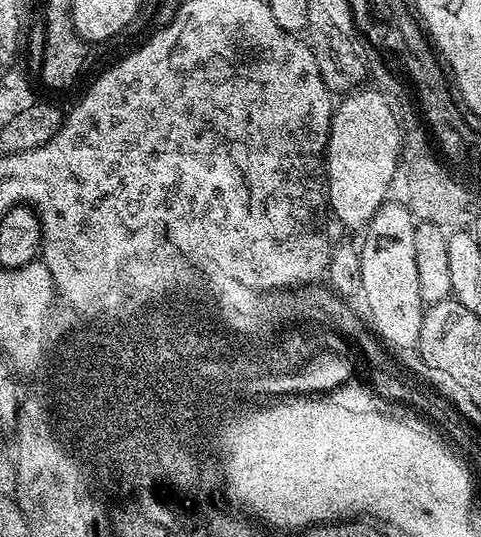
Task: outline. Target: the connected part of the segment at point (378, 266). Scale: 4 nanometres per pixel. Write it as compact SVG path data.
M390 198L378 207L376 214L372 214L361 233L360 273L364 294L368 298L368 324L373 335L391 349L413 349L420 338L424 305L420 298L420 282L416 279L415 223L416 219L407 205Z

